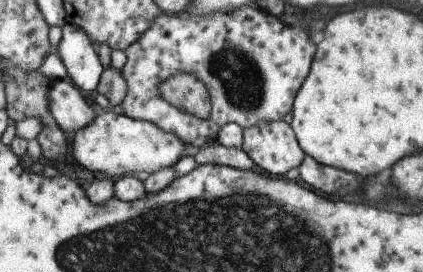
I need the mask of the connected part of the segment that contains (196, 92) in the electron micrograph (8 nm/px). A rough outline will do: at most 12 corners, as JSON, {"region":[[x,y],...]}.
{"region":[[192,74],[160,82],[160,98],[206,120],[211,99]]}

